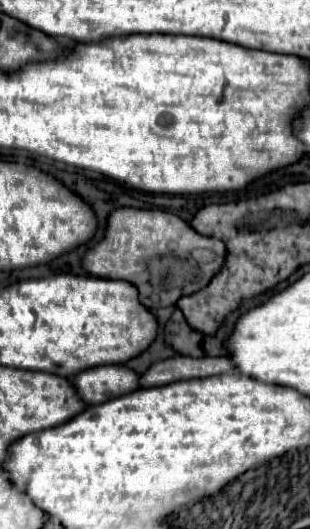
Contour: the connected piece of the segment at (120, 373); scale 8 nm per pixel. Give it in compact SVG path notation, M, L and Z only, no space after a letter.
M98 366L80 372L74 380L80 398L86 404L102 404L110 398L138 390L138 372L126 366Z

